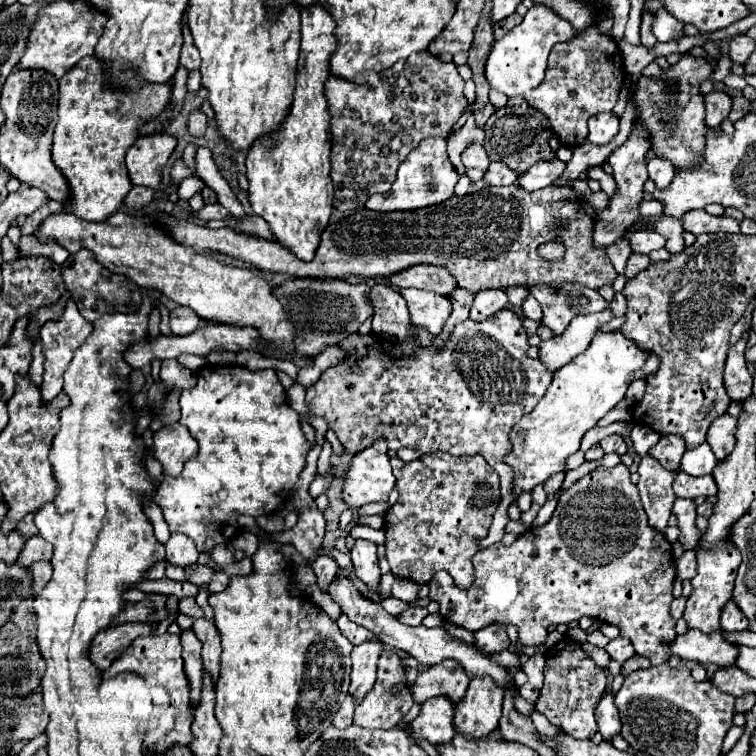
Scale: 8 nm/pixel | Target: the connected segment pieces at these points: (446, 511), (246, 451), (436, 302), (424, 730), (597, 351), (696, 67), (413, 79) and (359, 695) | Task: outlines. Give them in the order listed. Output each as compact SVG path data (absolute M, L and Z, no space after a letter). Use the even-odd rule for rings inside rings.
M432 453L432 455L422 455L412 463L404 463L398 457L392 457L390 465L396 477L396 485L400 489L398 501L388 509L384 517L386 559L390 563L390 571L396 577L408 581L428 583L436 571L444 569L454 577L454 583L460 589L468 589L474 581L472 557L480 549L480 541L488 535L488 527L500 503L498 473L492 467L488 467L484 457L480 455L452 457L448 453Z
M206 365L198 371L198 383L180 397L182 417L180 423L188 427L190 435L198 441L198 453L184 463L184 471L178 477L166 477L156 489L154 501L162 507L164 519L172 533L184 533L194 539L200 553L212 553L218 545L228 543L234 536L228 527L239 527L238 515L270 515L280 509L290 497L294 483L298 481L310 443L300 429L298 413L288 405L284 387L274 371L248 371L240 365L212 367Z
M402 289L400 293L408 303L412 325L428 331L430 335L440 335L452 311L450 299L420 289Z
M434 697L428 699L418 717L412 721L410 737L412 743L418 743L420 739L426 739L432 745L444 745L448 743L456 733L452 725L454 717L454 703L446 697Z
M614 331L596 333L584 353L576 355L576 359L554 373L546 395L534 411L518 421L518 431L510 431L512 449L504 457L504 463L514 471L514 501L512 507L508 507L508 519L520 519L520 509L516 505L520 491L530 491L534 485L544 483L550 475L564 471L566 457L580 449L580 439L584 433L624 399L626 389L634 379L652 375L658 365L660 359L654 353L638 349L634 341L626 339L620 331Z
M682 55L676 65L662 71L658 81L662 81L662 95L654 95L654 77L640 77L634 89L634 105L636 105L636 125L644 125L648 133L652 133L652 151L660 159L668 159L676 171L690 169L702 161L704 151L704 133L708 127L704 123L704 95L700 93L700 83L712 77L714 67L694 55Z
M414 53L406 61L398 61L392 67L392 85L386 87L388 91L376 91L370 85L360 87L350 81L344 81L340 77L330 77L326 81L326 101L330 111L330 133L332 133L332 183L334 183L334 207L338 211L352 211L358 207L364 207L368 197L376 193L386 193L392 187L392 181L396 179L398 165L404 161L404 157L416 149L416 145L426 137L448 137L452 125L462 117L468 101L464 99L464 79L458 75L454 63L444 63L424 53ZM390 95L396 95L396 101L392 101Z
M370 641L352 649L352 675L348 695L360 703L376 681L376 663L382 651L380 641Z

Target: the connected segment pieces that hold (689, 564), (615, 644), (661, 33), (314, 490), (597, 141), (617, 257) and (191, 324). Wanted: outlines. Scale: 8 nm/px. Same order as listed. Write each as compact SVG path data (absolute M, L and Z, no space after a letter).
M686 551L678 561L676 561L676 571L680 581L690 581L696 575L696 553Z
M618 637L618 639L610 641L610 643L606 645L606 651L608 651L608 655L610 655L612 659L616 659L616 661L620 661L620 663L624 663L626 659L630 659L630 657L634 655L634 649L632 649L630 641L624 639L624 637Z
M658 9L658 13L654 15L654 23L652 23L652 35L658 41L672 41L682 37L682 23L676 21L672 15L668 15L664 9Z
M324 475L324 477L316 477L316 479L312 481L312 485L310 485L310 495L312 495L312 499L316 499L318 495L322 495L322 493L328 489L330 481L332 481L332 477L330 477L330 475Z
M598 113L588 121L588 141L594 145L606 145L618 133L618 117L612 113Z
M620 239L620 241L616 241L614 245L610 245L610 247L606 249L606 255L610 257L610 261L612 261L612 265L614 265L614 269L616 269L618 275L624 273L626 261L628 261L628 257L630 257L630 253L632 253L630 245L626 245L626 243L628 243L626 239Z
M174 307L170 311L170 329L174 335L188 335L200 327L200 317L188 307Z

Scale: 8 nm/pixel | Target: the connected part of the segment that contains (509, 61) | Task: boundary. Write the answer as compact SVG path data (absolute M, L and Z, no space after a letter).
M534 5L532 9L528 9L520 25L508 31L502 39L494 41L494 47L486 61L486 79L490 87L504 93L506 97L522 95L530 89L536 89L536 85L540 85L540 81L544 79L550 49L560 41L570 41L572 37L578 37L578 31L572 29L568 21L556 17L554 11L544 5Z

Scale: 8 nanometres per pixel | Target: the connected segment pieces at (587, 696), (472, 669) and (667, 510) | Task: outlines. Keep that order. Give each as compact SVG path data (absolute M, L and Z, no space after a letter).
M566 637L546 653L544 687L536 701L536 711L546 715L546 719L552 725L562 727L564 733L572 735L574 739L590 739L598 731L594 709L604 691L606 691L604 671L582 651L582 647L576 641Z
M336 577L336 579L332 581L328 593L330 593L332 599L340 605L342 613L348 615L350 621L354 621L354 623L366 627L368 631L376 633L382 643L386 643L386 645L390 645L390 647L394 647L394 649L400 649L400 651L404 651L404 653L408 653L408 655L414 657L422 667L432 667L432 665L436 665L436 663L440 663L440 661L444 661L444 659L454 659L454 661L458 661L460 667L468 673L470 679L474 679L474 677L486 677L486 675L488 675L488 677L492 677L492 679L496 681L496 685L502 685L500 689L504 689L504 691L508 689L508 671L506 671L504 667L500 667L500 665L494 663L492 659L480 655L480 653L474 649L472 643L466 643L466 641L462 641L462 639L452 637L444 627L432 627L432 629L428 629L428 627L424 627L424 625L418 625L418 627L402 625L394 615L388 615L388 613L382 609L380 603L372 603L372 601L364 599L364 597L358 593L358 589L352 585L352 581L350 581L350 579L344 579L344 577Z
M644 455L638 467L640 481L640 499L644 505L644 511L648 515L648 523L656 531L664 531L668 525L668 519L672 515L672 505L674 505L674 491L672 491L672 481L676 473L670 473L664 469L654 457Z

